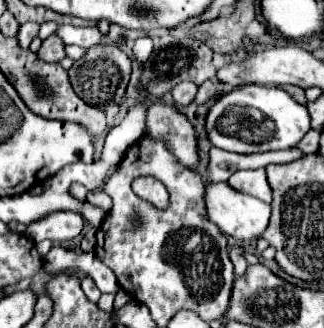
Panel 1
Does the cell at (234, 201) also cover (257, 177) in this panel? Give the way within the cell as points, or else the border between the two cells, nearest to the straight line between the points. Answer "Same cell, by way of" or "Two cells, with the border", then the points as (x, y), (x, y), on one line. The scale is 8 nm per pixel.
Two cells, with the border (227, 182), (230, 188), (233, 188), (235, 191), (254, 196), (254, 198), (258, 198), (258, 200), (271, 205)

